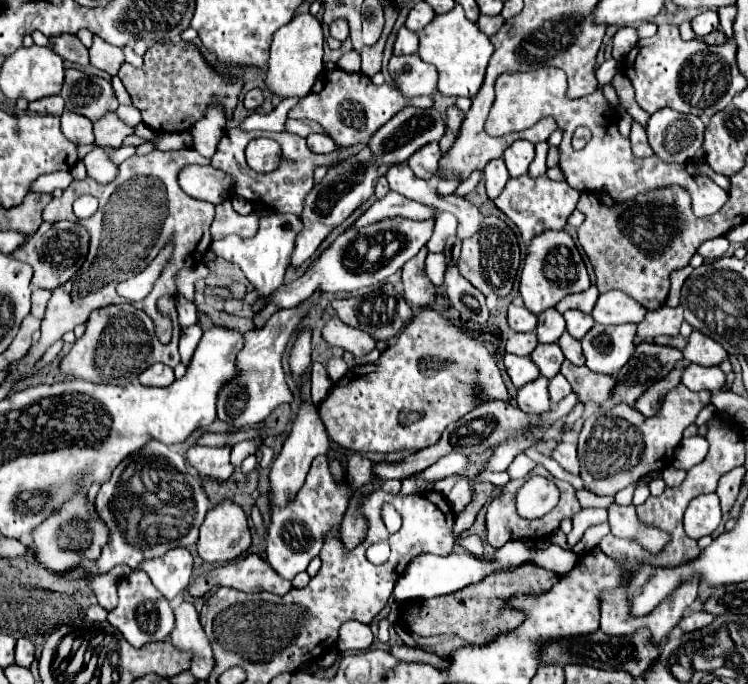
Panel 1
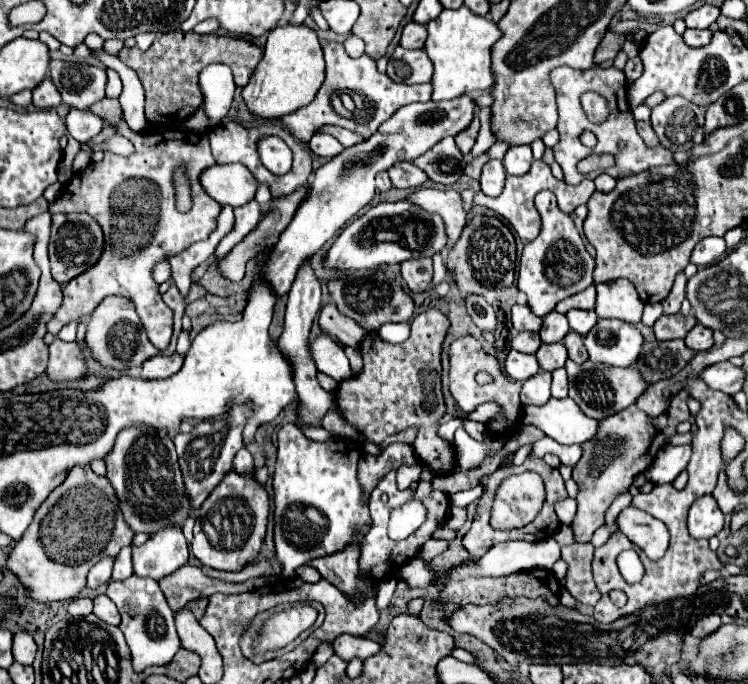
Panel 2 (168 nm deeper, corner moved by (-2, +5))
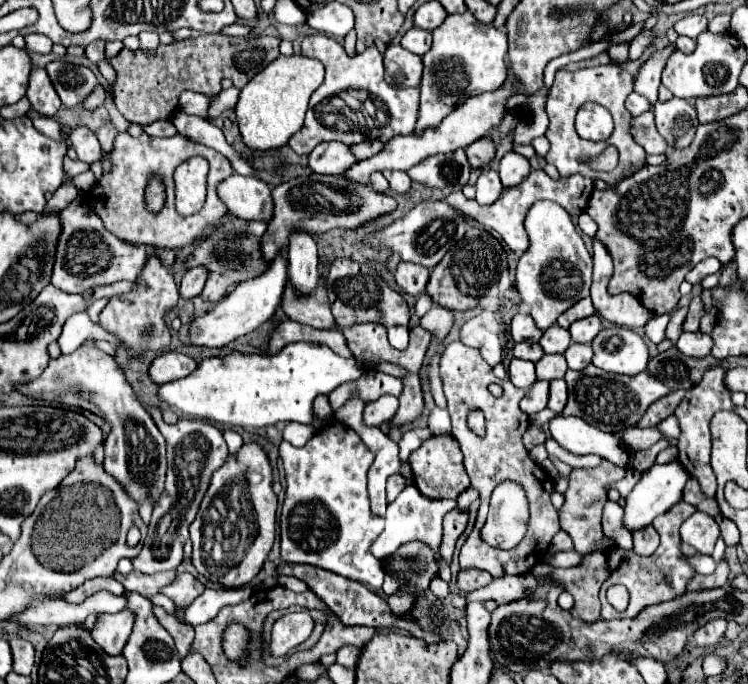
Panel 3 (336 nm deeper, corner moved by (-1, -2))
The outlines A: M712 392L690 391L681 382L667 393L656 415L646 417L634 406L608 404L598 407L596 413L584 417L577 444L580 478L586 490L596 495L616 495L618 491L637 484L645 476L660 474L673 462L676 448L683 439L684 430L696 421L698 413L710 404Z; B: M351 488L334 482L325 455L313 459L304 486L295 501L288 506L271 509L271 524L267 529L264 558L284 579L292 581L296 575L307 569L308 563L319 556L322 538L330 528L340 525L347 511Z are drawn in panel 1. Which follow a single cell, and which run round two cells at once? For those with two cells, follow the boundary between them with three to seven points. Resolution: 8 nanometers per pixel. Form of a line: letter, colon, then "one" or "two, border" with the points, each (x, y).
A: one
B: one

